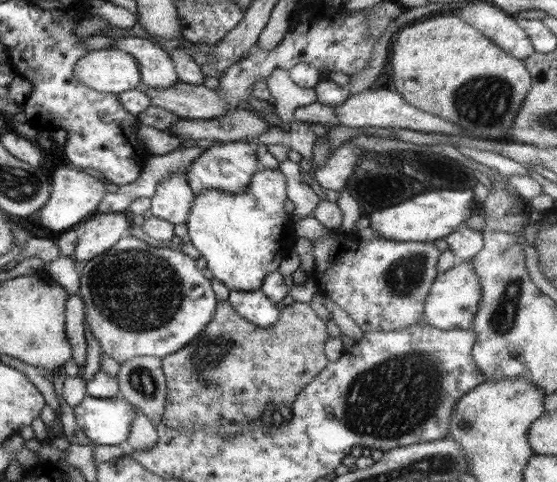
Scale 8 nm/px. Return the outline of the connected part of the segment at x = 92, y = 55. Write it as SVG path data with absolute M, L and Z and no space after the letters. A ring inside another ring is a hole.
M116 48L89 51L73 69L82 84L102 93L119 94L138 87L140 70L135 57Z

